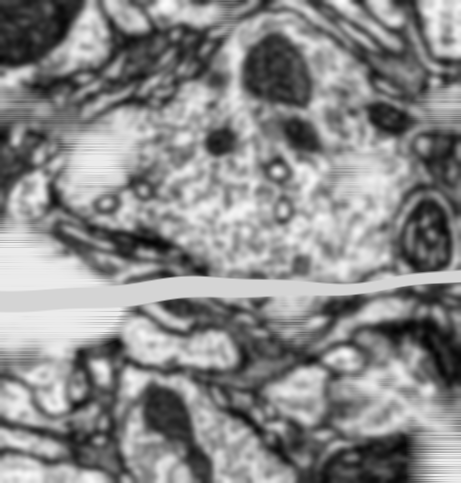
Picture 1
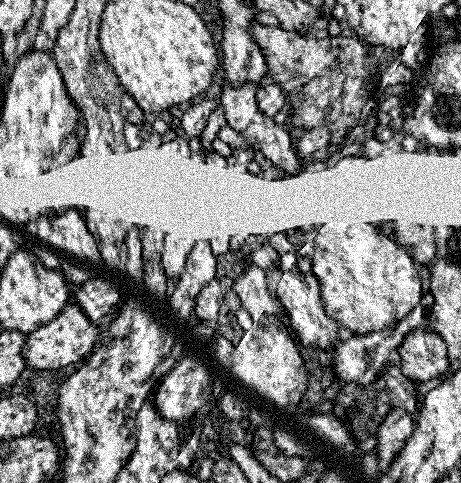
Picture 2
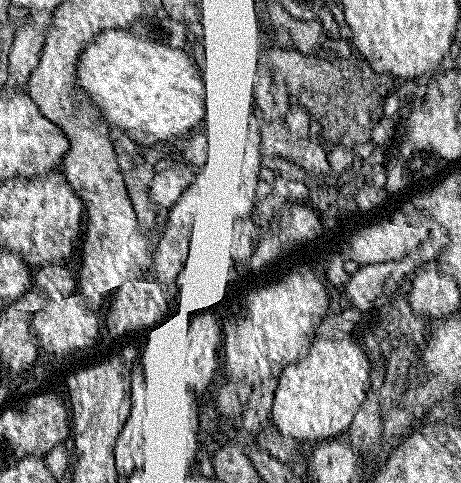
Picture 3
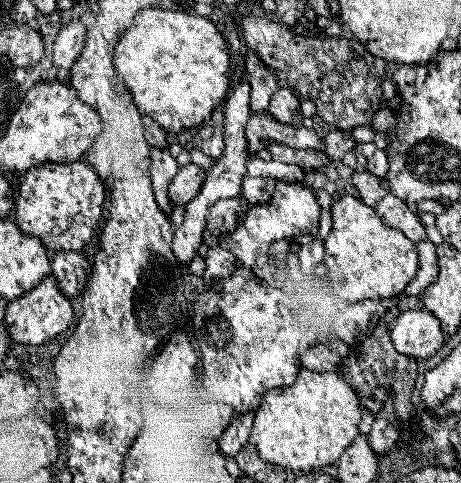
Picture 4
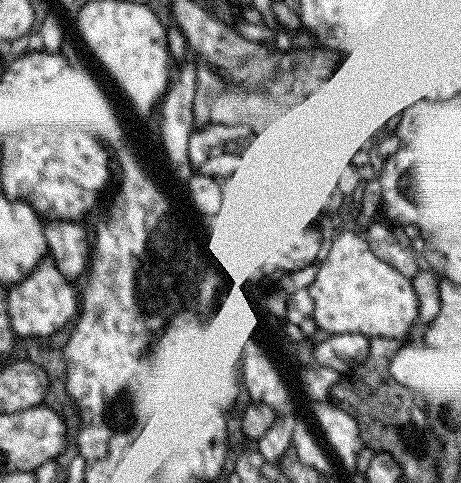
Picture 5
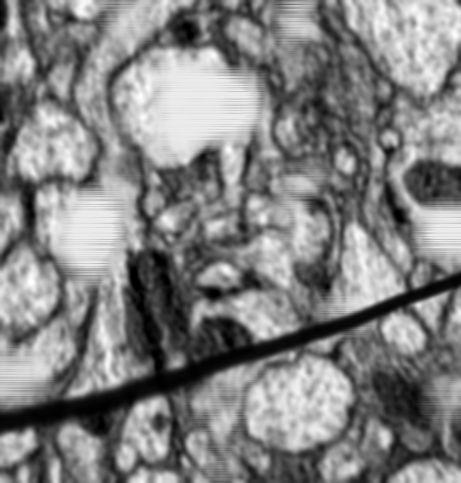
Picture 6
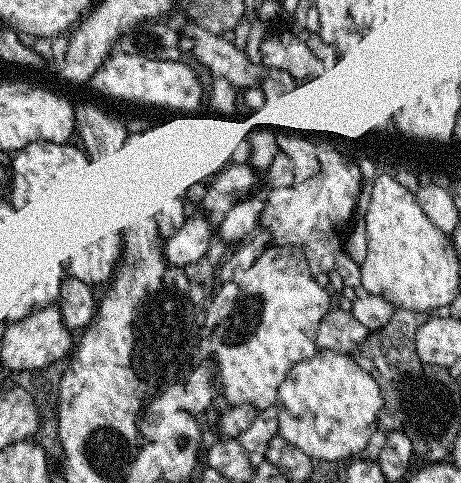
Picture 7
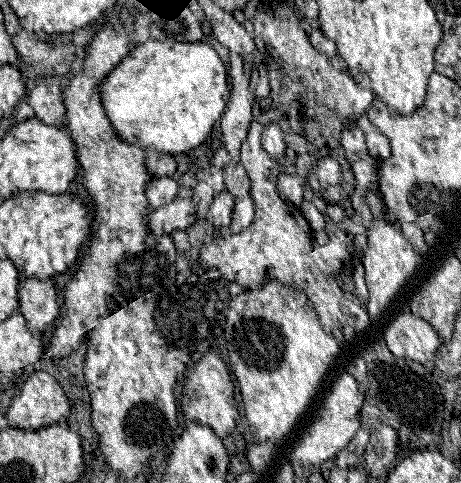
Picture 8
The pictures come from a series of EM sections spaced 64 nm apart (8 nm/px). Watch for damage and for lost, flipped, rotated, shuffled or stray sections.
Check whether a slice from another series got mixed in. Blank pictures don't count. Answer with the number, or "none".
1

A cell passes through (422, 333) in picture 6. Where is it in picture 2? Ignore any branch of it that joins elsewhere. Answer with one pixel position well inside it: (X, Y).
(424, 355)

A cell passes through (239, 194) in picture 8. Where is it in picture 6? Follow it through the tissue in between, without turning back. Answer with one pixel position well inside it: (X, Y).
(256, 182)

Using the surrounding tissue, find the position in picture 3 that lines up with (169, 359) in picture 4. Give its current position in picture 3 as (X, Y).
(193, 340)

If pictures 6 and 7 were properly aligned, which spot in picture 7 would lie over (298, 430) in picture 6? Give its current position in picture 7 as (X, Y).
(334, 434)

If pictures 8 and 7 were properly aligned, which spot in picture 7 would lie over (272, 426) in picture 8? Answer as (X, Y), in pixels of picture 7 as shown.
(248, 391)

